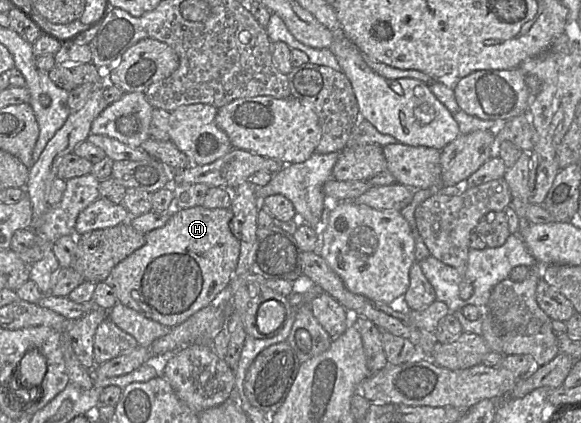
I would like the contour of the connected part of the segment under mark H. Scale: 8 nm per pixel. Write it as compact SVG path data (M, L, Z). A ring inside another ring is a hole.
M195 206L173 209L164 226L145 234L145 244L112 269L108 283L113 287L118 303L168 328L183 323L199 310L217 303L226 295L233 280L240 253L240 242L230 229L232 218L230 208Z

